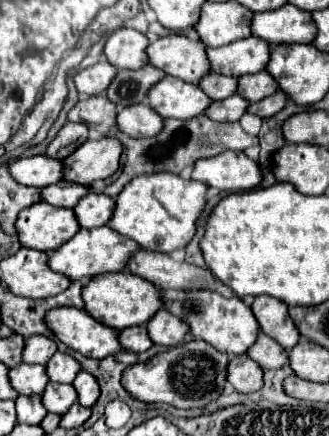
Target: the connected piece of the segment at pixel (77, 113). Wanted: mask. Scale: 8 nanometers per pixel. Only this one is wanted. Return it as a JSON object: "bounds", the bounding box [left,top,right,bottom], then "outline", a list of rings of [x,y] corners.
{"bounds":[68,94,118,136],"outline":[[[106,94],[90,96],[86,102],[80,100],[68,112],[70,122],[86,122],[88,128],[98,130],[104,136],[110,132],[110,128],[116,126],[116,116],[118,116],[118,106],[110,104],[110,100],[106,100]]]}

